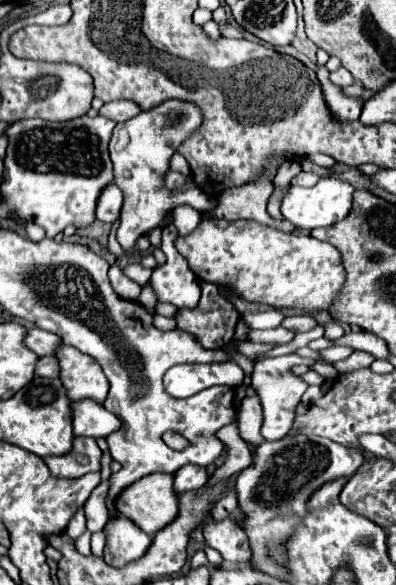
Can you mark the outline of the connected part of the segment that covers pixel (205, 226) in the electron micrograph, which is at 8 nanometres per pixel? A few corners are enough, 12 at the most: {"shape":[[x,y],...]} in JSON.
{"shape":[[201,216],[177,252],[247,302],[327,310],[341,254],[309,234]]}

